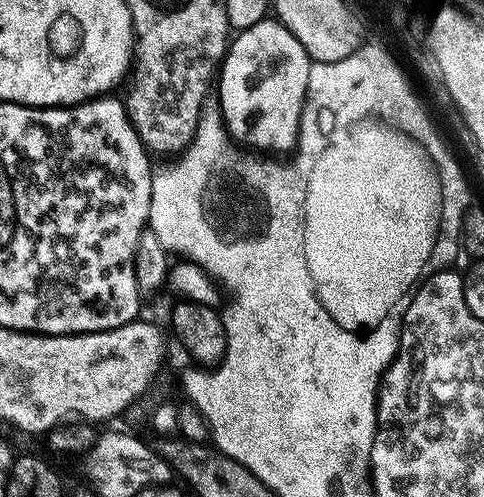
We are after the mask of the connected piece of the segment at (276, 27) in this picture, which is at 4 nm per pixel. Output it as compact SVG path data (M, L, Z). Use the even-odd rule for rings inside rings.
M276 19L240 30L228 42L215 85L215 93L217 89L221 96L221 118L230 137L253 151L290 150L297 142L310 64L303 43Z

